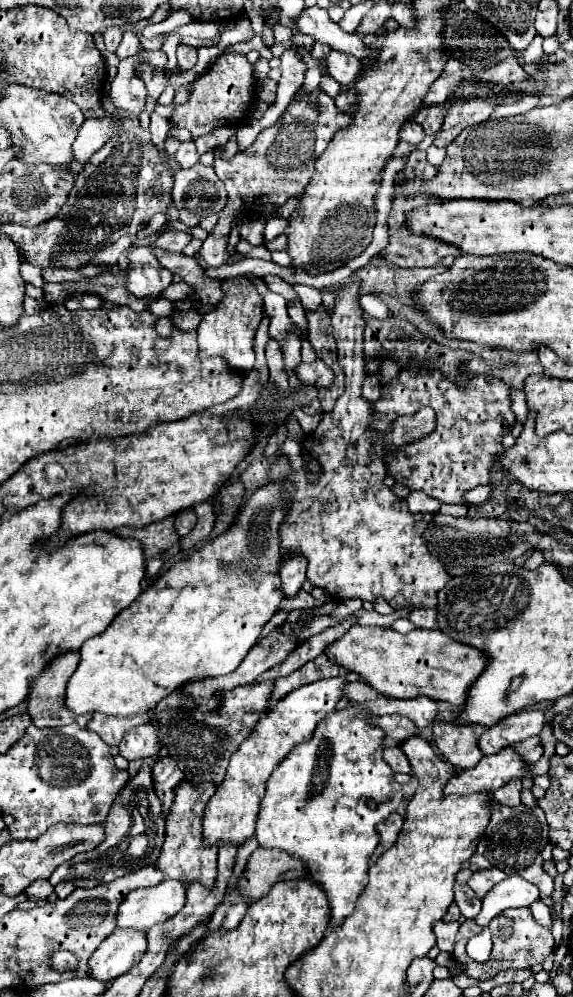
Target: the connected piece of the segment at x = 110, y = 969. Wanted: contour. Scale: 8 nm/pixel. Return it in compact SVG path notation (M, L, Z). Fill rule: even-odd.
M116 929L116 933L110 933L92 955L92 961L88 961L90 977L112 981L118 975L126 973L138 961L144 957L148 949L148 937L146 931L140 929Z

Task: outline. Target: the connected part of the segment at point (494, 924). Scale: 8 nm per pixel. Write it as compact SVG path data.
M512 909L496 915L490 923L488 923L488 929L492 931L492 943L494 943L494 949L492 949L492 955L486 963L476 963L474 959L470 959L466 955L466 941L480 933L480 925L476 925L474 919L466 919L460 929L458 929L458 935L456 935L456 949L454 949L454 957L466 965L466 975L474 977L474 979L492 979L496 977L498 971L506 971L506 969L530 969L538 963L544 963L552 953L554 953L554 937L552 937L552 931L548 927L542 927L538 925L532 917L512 917Z

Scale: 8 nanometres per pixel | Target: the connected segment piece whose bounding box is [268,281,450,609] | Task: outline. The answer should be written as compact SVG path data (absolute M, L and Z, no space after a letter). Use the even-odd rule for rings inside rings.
M346 283L336 287L334 297L334 313L332 327L334 339L338 343L338 363L346 373L346 391L338 397L332 411L322 413L322 421L316 431L310 435L312 439L302 441L304 455L314 455L324 467L324 473L316 485L308 483L306 473L290 473L290 465L286 457L280 457L274 465L270 465L270 479L286 479L286 487L290 489L292 507L288 513L288 521L284 521L284 557L288 553L300 553L308 559L308 581L314 587L326 589L334 599L362 599L374 601L376 597L384 597L394 609L402 607L436 607L438 591L450 581L444 565L428 551L424 545L424 517L410 515L404 499L394 495L386 485L386 467L384 455L388 453L384 439L380 433L370 429L374 407L362 397L362 381L366 377L366 359L364 359L364 319L360 307L362 283Z

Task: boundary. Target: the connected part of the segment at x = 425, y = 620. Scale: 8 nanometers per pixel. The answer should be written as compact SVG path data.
M414 609L410 621L420 629L438 629L438 611L436 609Z

